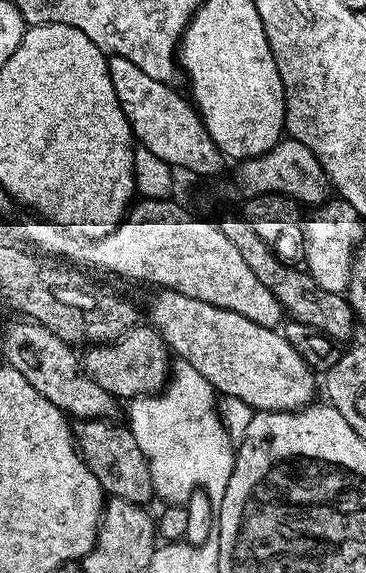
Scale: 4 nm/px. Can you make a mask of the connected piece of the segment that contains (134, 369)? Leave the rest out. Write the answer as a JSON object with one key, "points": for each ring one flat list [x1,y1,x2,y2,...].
{"points":[[137,324,119,340,106,346,88,346,83,351,82,361,85,374,117,400,131,400,162,391,169,379,170,351,159,330,151,324]]}

